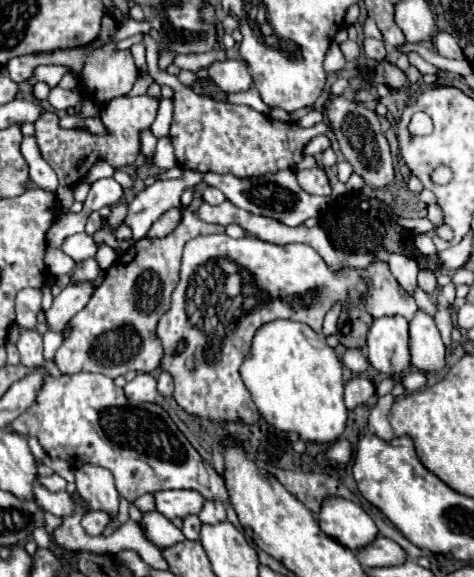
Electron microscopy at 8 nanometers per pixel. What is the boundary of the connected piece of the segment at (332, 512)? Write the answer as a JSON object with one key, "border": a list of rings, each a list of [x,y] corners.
{"border":[[[340,496],[324,498],[316,520],[324,534],[350,550],[366,546],[378,536],[378,528],[372,518],[358,504]]]}

